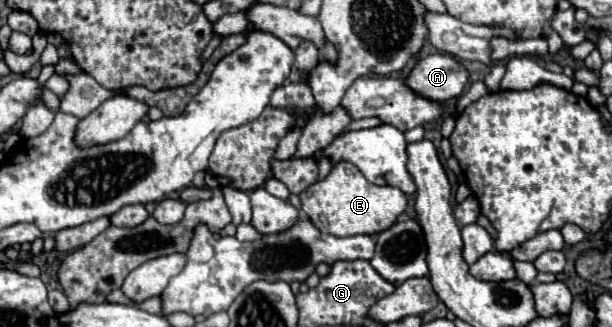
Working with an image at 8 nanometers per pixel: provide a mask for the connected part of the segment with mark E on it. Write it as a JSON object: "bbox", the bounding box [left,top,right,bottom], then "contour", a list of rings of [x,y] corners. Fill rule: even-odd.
{"bbox":[299,162,407,236],"contour":[[[337,162],[327,178],[317,180],[299,194],[301,210],[323,232],[333,236],[379,234],[407,208],[407,196],[395,186],[375,186],[351,162]]]}

